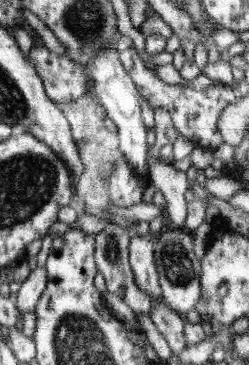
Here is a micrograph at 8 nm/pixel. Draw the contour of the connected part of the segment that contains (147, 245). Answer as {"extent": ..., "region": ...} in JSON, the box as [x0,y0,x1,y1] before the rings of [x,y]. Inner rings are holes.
{"extent":[128,236,163,301],"region":[[[131,236],[128,246],[130,268],[135,282],[153,301],[163,301],[159,274],[156,268],[155,242],[147,236]]]}

